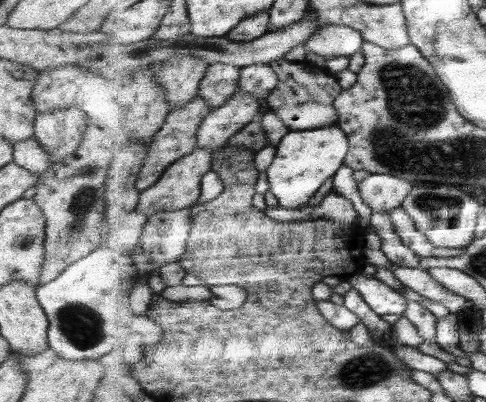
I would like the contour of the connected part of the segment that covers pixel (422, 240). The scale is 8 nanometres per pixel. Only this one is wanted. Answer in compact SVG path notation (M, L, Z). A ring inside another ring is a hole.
M403 206L394 209L390 215L403 243L411 247L419 256L448 258L465 254L465 248L436 247L423 231L419 231L415 220Z

